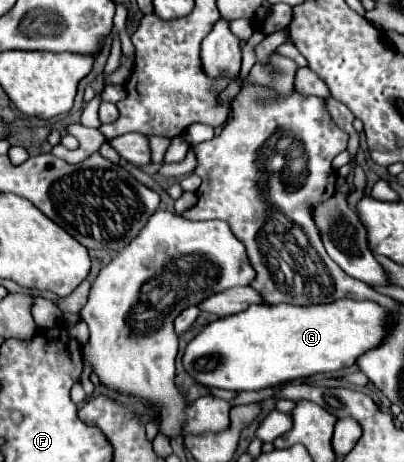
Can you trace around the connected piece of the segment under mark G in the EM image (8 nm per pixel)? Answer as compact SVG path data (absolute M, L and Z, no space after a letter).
M336 300L324 306L290 306L290 304L254 304L238 314L218 318L204 326L184 350L184 370L202 386L224 390L264 390L290 380L308 378L318 372L334 372L352 366L356 356L378 346L386 334L388 312L372 300Z

